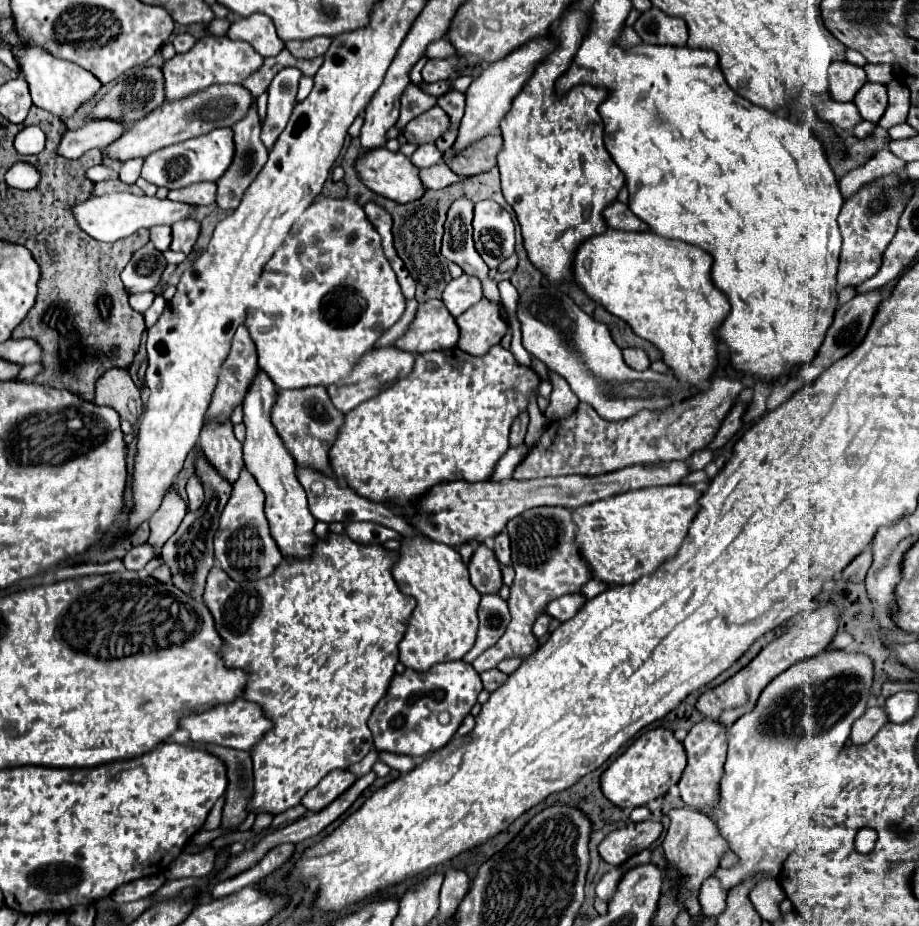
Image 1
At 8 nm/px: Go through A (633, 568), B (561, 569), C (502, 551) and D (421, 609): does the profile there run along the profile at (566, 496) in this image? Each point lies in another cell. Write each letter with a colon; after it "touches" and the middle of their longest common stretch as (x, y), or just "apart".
A: touches (628, 491)
B: touches (536, 507)
C: touches (498, 535)
D: touches (431, 538)

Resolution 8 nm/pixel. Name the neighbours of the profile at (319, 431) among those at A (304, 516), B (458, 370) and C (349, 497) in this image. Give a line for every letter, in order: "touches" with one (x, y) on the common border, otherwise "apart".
A: touches (276, 431)
B: touches (333, 442)
C: touches (313, 467)

